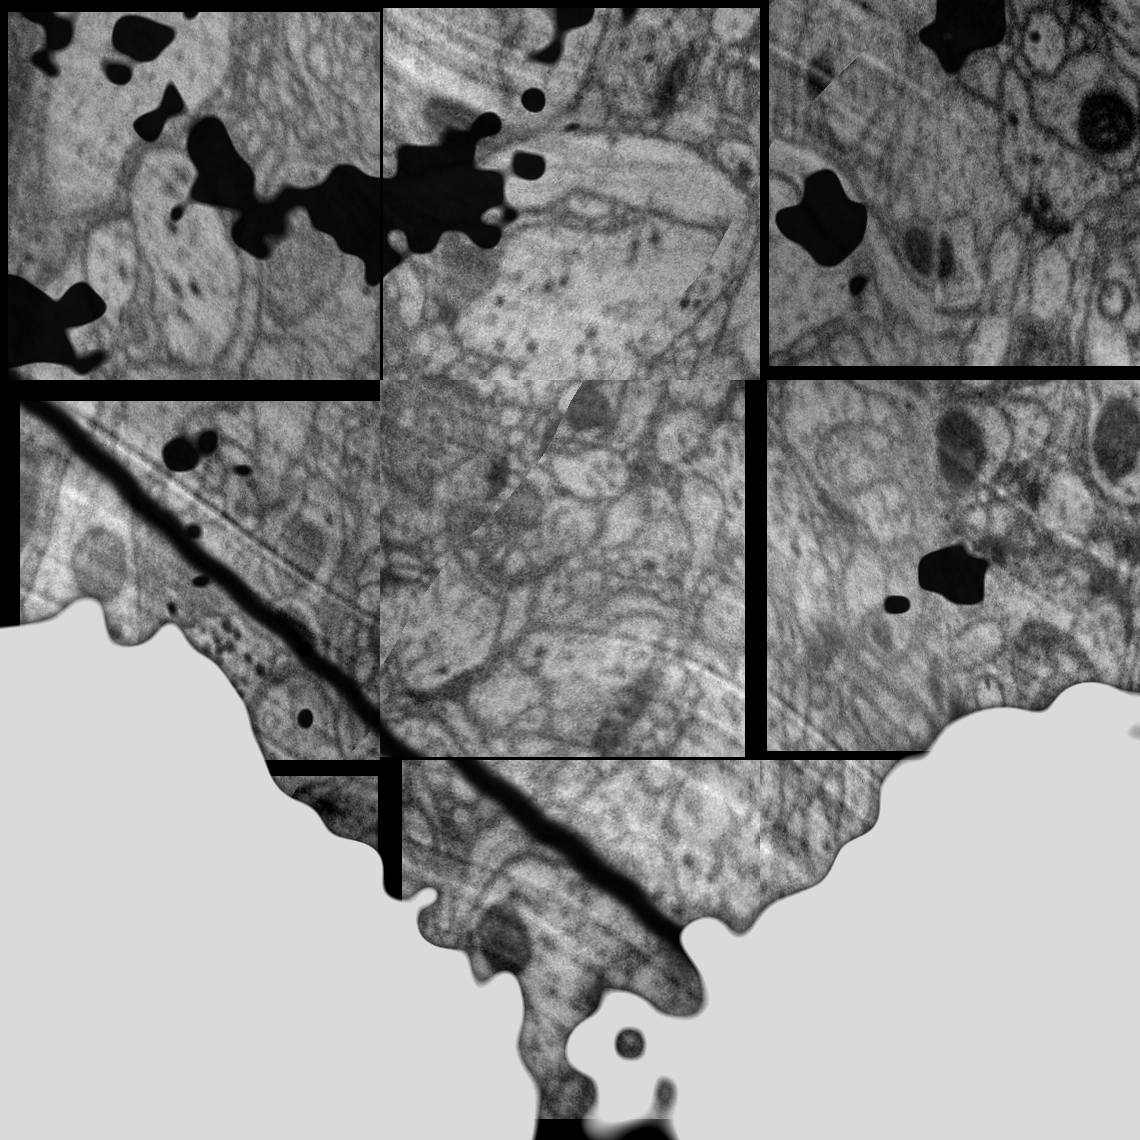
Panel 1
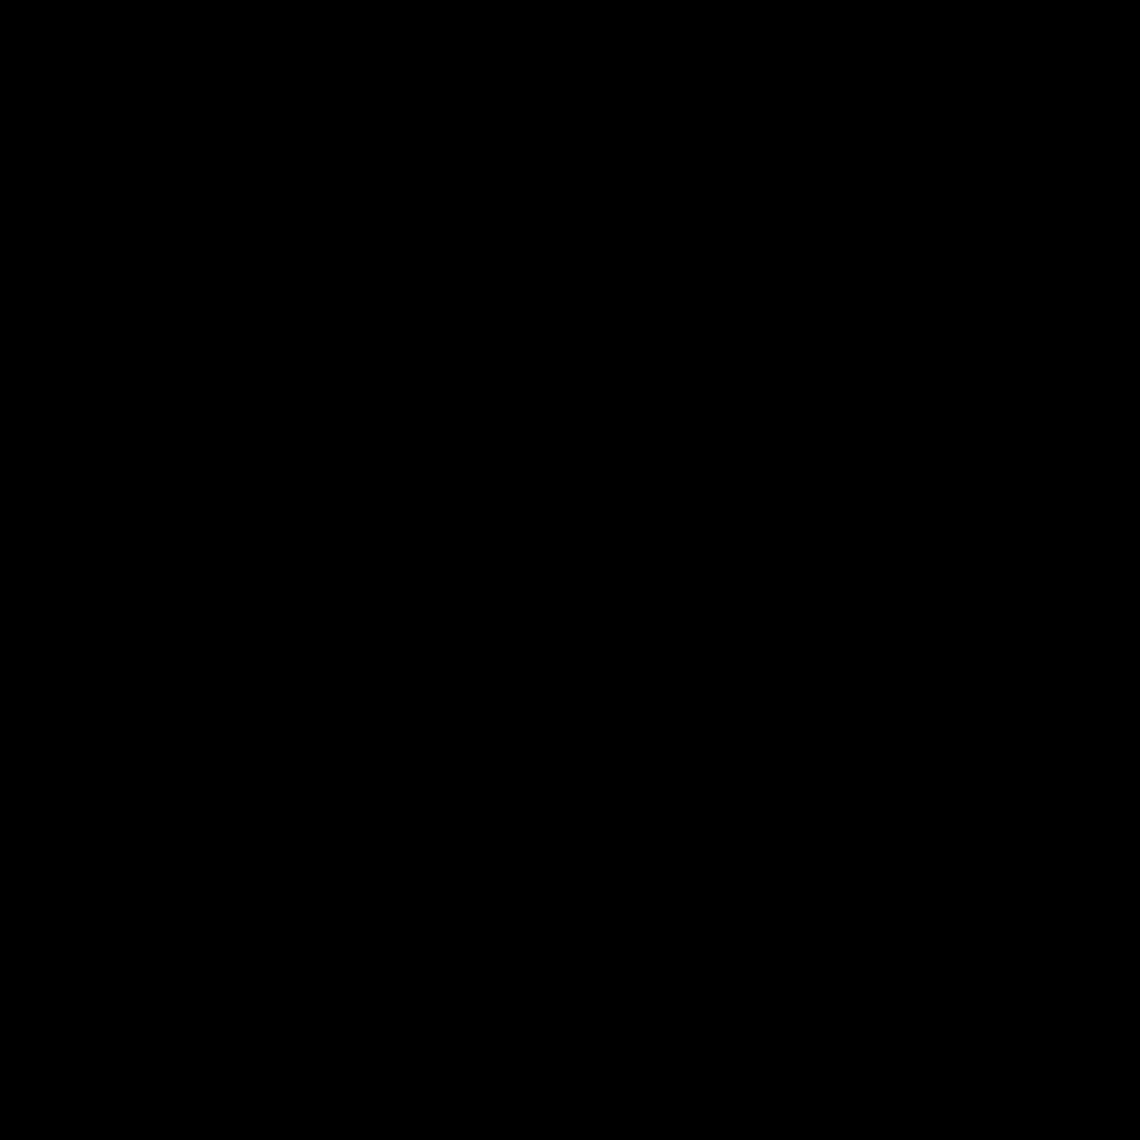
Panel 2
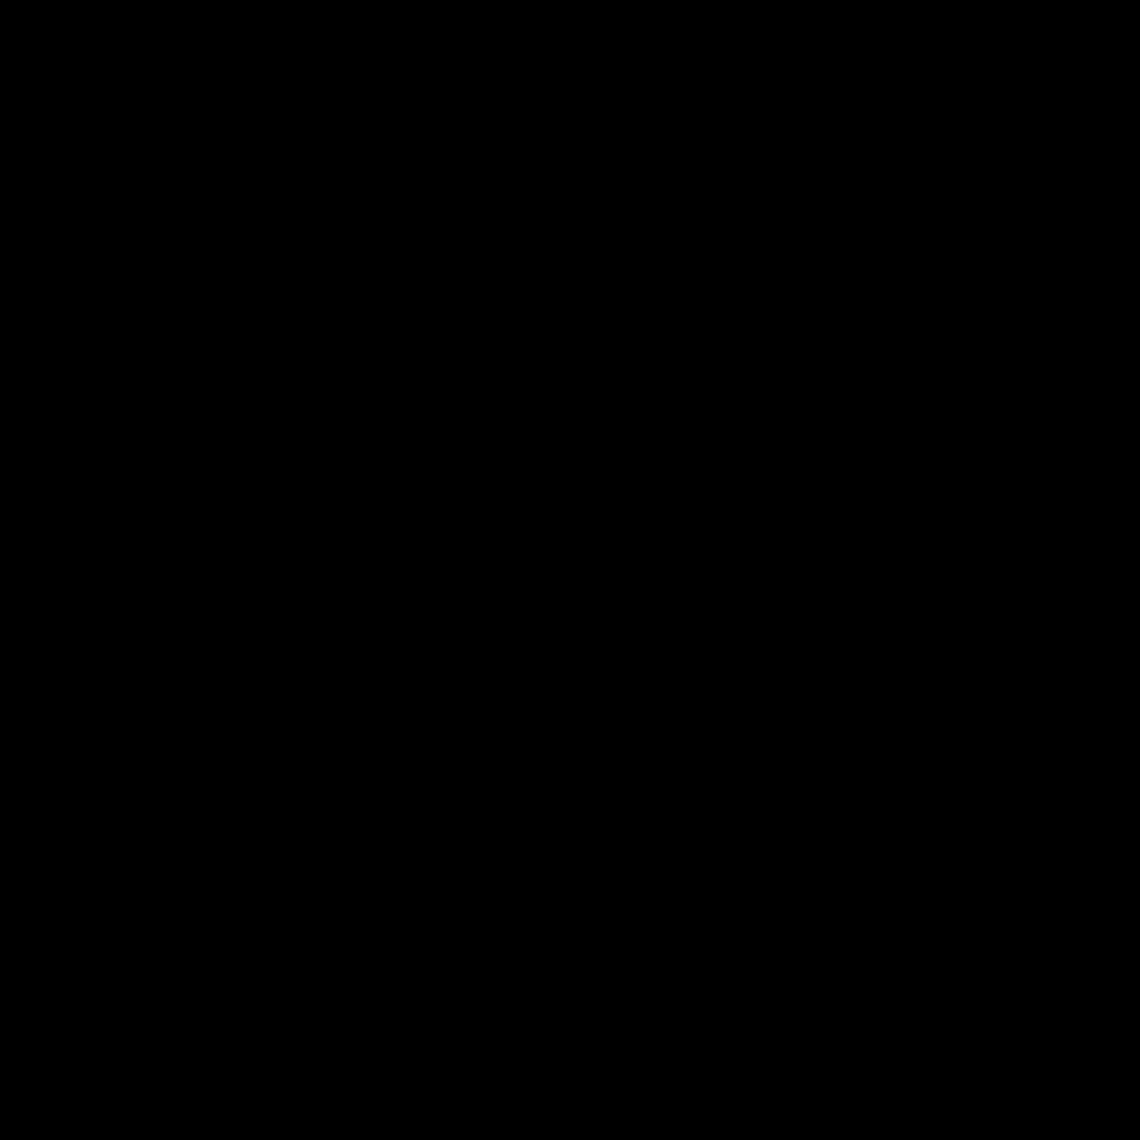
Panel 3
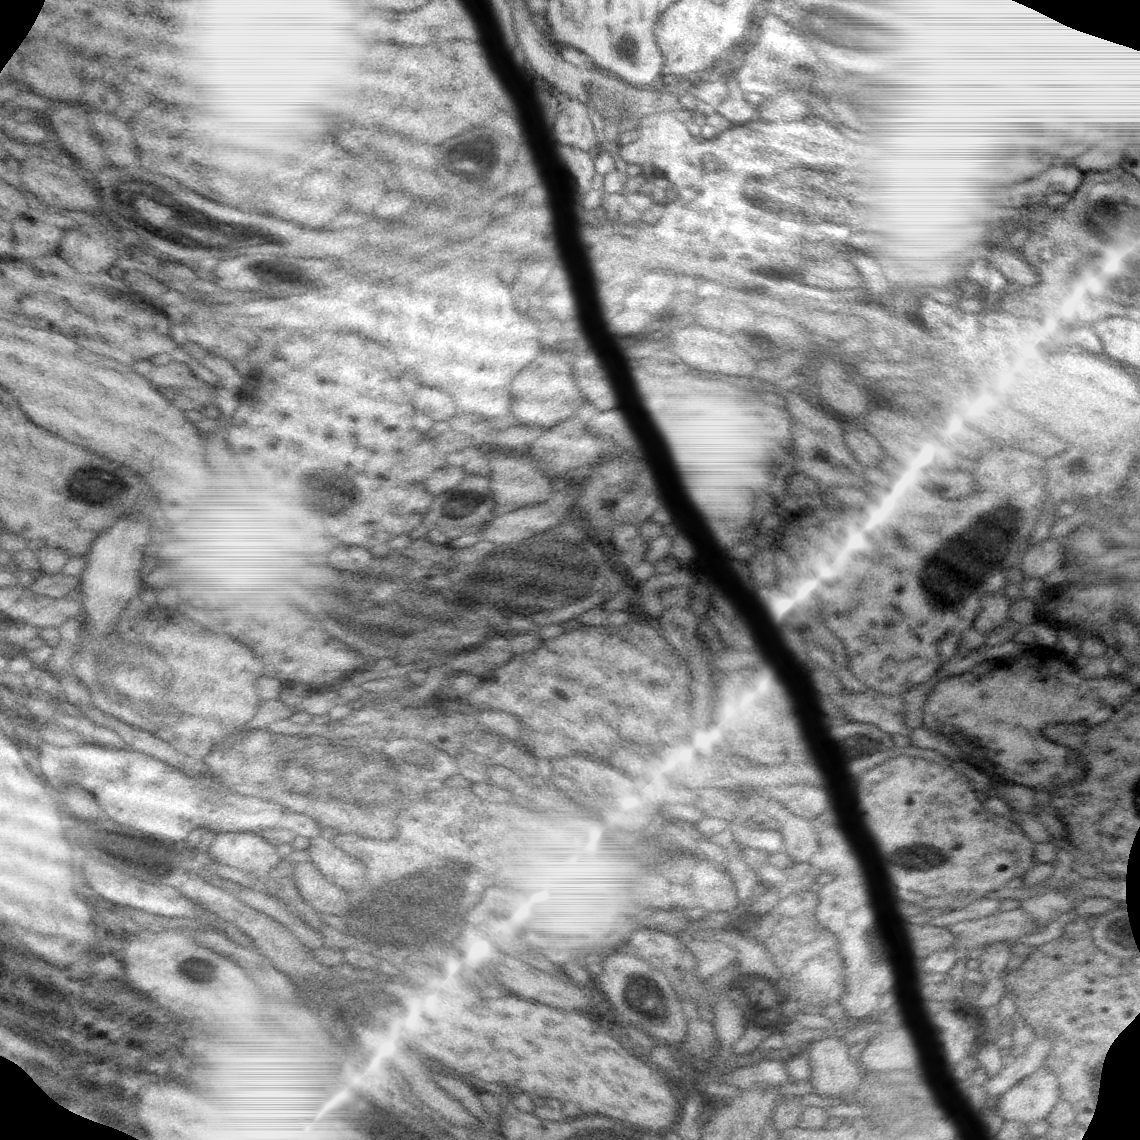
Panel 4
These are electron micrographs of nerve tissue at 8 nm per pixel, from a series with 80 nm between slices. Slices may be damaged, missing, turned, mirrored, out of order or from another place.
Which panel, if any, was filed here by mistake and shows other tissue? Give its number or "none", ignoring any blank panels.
none

